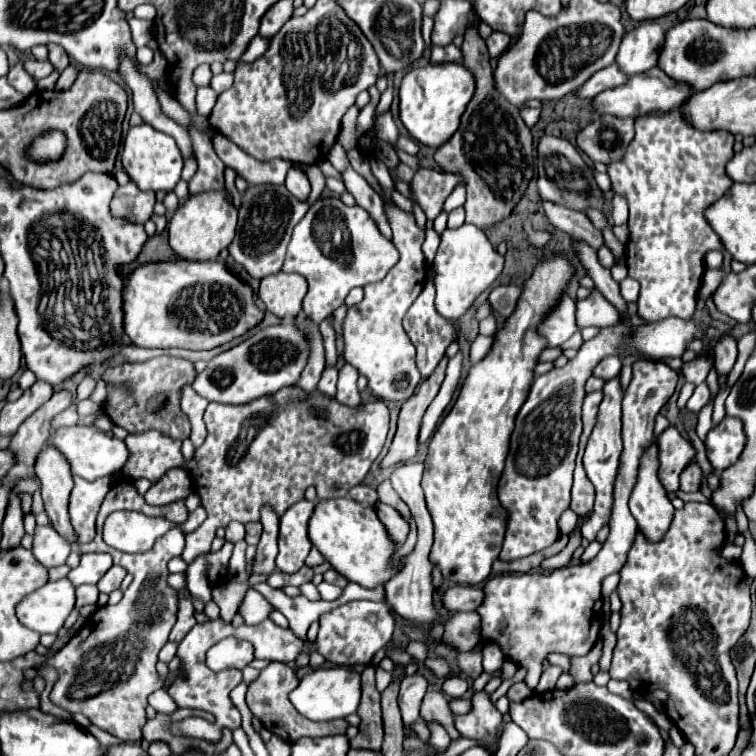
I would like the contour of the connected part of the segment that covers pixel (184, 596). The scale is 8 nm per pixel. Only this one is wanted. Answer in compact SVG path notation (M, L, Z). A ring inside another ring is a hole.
M187 588L179 590L179 596L181 596L181 604L179 604L179 610L177 610L177 622L171 630L171 636L169 640L173 642L181 642L183 636L195 626L195 608L193 608L193 600L191 600L191 594Z

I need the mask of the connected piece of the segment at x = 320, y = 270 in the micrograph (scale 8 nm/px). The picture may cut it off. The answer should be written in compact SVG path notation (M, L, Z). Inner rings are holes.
M327 196L327 200L319 198L311 204L303 220L293 228L283 272L297 272L307 278L309 288L303 300L303 316L313 324L321 324L343 304L353 288L383 280L397 260L397 248L379 232L363 208L345 206L339 198Z

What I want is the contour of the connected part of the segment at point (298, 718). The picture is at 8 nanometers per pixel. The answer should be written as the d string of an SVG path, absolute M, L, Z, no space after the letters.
M271 662L265 670L261 670L259 678L249 684L247 690L247 706L249 710L259 716L259 720L263 722L263 726L271 732L281 736L285 742L293 744L299 738L321 738L321 736L329 736L329 734L345 734L347 730L347 720L329 720L329 722L313 722L305 716L301 716L293 704L289 702L289 692L299 684L299 678L295 674L295 670L289 664L283 662Z

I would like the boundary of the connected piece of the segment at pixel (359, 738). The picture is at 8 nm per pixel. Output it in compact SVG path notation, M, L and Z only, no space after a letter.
M365 668L361 674L363 696L357 714L361 716L359 734L351 738L351 748L379 750L383 742L383 722L381 722L381 692L375 688L375 670Z

